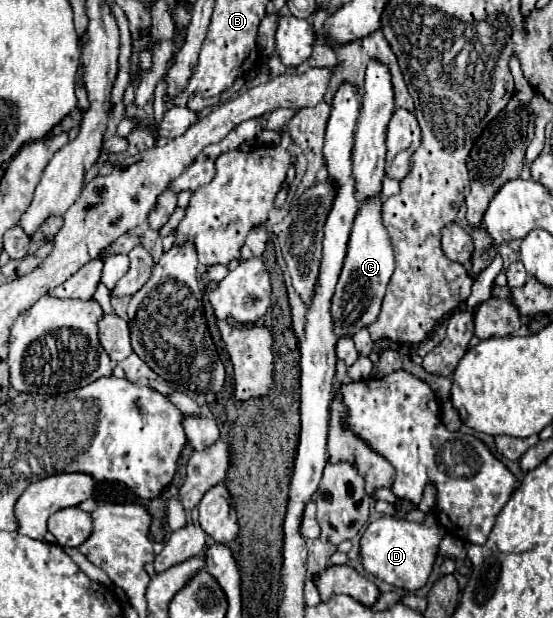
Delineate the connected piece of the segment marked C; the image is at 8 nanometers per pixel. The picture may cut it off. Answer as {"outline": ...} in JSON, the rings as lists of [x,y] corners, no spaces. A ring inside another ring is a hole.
{"outline":[[[376,194],[376,198],[368,198],[368,202],[362,202],[358,208],[358,214],[352,224],[350,240],[348,240],[344,268],[332,298],[330,312],[334,320],[334,332],[338,338],[354,336],[360,328],[370,326],[378,318],[380,304],[392,274],[394,274],[394,250],[392,250],[388,232],[384,230],[382,202],[380,202],[380,196]]]}

